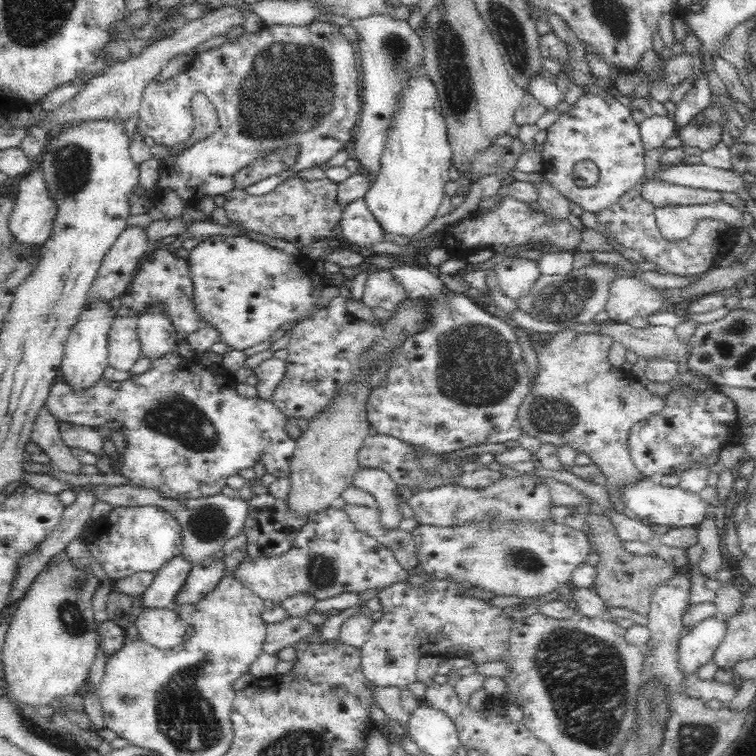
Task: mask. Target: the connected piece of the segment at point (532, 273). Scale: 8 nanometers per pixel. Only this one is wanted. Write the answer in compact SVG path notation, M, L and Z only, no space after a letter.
M511 255L504 258L502 263L498 263L495 268L496 276L502 289L504 297L511 298L518 305L518 300L528 296L532 292L534 282L540 278L541 272L538 268L538 261L522 256Z

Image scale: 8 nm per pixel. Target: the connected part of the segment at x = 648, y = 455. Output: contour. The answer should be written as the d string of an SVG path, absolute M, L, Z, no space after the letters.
M688 382L672 387L663 396L663 408L630 429L628 448L636 470L644 476L673 474L677 466L704 466L708 457L739 437L735 402L716 388L692 389Z

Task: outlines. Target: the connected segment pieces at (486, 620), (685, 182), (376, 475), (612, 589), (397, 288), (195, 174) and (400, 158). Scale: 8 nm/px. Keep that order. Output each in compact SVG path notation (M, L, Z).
M432 578L421 585L411 586L408 581L403 581L400 583L395 583L393 586L387 587L386 589L378 591L376 594L376 599L382 607L382 618L378 622L374 623L372 629L370 630L370 636L368 641L361 646L361 668L364 671L364 676L368 682L376 685L377 687L382 686L398 686L398 687L408 687L410 684L418 681L416 677L416 670L418 670L418 660L422 656L440 656L440 657L454 657L458 656L460 658L466 658L466 660L471 660L473 665L478 665L484 662L490 662L490 660L496 660L500 658L502 654L508 654L508 641L509 636L512 635L512 630L515 624L510 616L504 616L504 610L499 608L499 606L492 604L491 600L481 600L472 596L472 594L466 594L463 586L458 582L440 580L438 578Z
M682 164L668 170L656 170L662 181L694 188L705 188L720 192L741 193L744 189L744 176L732 169L714 168L706 164Z
M361 467L353 478L353 485L373 496L384 527L399 526L403 518L400 497L396 495L397 484L385 470Z
M592 513L586 517L590 528L588 539L591 551L596 551L601 559L596 566L598 569L594 584L598 588L596 593L608 607L624 608L647 616L657 587L666 585L677 574L678 568L659 557L631 554L626 550L624 540L616 534L614 523L608 517Z
M370 268L363 291L363 302L370 308L393 312L408 300L408 291L394 280L389 269Z
M318 20L304 26L265 25L257 33L245 31L240 37L234 37L219 46L196 53L188 70L168 78L165 82L150 80L143 90L136 115L138 123L135 132L144 135L152 144L166 144L168 147L190 140L190 132L194 130L191 101L198 93L208 98L218 116L218 127L212 135L196 144L182 144L182 148L174 152L172 164L168 168L172 178L159 178L160 186L174 186L178 195L186 202L190 200L188 186L194 188L194 194L198 194L192 196L192 200L198 200L202 196L226 194L236 186L234 176L242 168L246 168L253 161L276 155L284 147L296 147L296 162L284 167L279 173L245 186L248 194L258 196L274 190L277 184L304 168L327 163L332 156L343 150L346 143L353 139L362 106L358 94L361 92L358 88L360 78L354 55L357 47L346 39L340 28L340 25L330 21Z
M424 70L419 71L417 78L405 87L401 106L397 114L393 115L393 126L388 128L388 141L382 154L380 172L363 196L368 211L378 221L382 231L404 238L414 238L438 217L452 165L447 127L436 87L430 78L424 76Z

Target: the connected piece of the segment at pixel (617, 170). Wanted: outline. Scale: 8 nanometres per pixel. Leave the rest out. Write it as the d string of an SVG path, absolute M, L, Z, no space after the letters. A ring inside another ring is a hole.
M590 96L590 98L580 98L576 104L572 105L570 112L548 127L548 138L544 143L541 158L543 161L543 174L564 198L572 204L578 204L585 212L599 214L602 210L615 206L616 202L632 188L637 188L644 176L644 156L645 150L640 137L639 125L632 117L632 110L620 104L612 96L600 98L600 96ZM580 161L592 161L600 169L599 180L594 186L580 188L573 181L573 166Z

